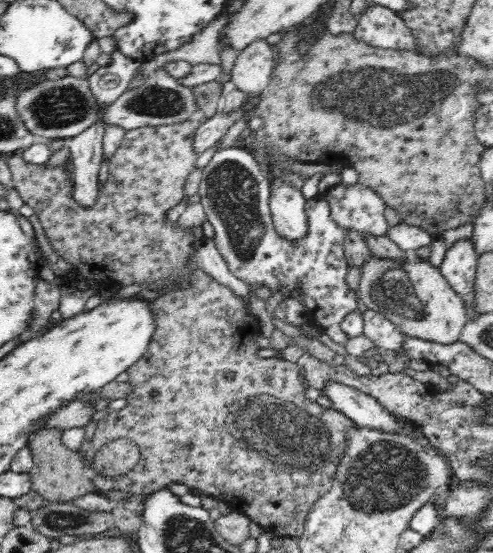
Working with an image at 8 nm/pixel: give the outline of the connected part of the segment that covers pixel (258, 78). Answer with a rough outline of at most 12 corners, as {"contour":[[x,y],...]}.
{"contour":[[253,40],[239,52],[229,86],[259,98],[275,49]]}

